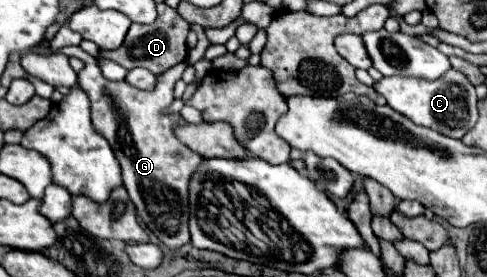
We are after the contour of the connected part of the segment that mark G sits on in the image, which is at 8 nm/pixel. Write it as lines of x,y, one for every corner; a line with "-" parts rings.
97,60
95,66
85,66
79,72
79,86
91,100
93,128
113,148
113,154
123,170
125,190
131,194
131,202
135,204
137,214
167,248
181,248
191,238
187,230
187,218
189,218
187,186
191,174
195,174
199,162
203,162
199,154
187,150
175,138
175,124
179,122
183,126
185,124
183,116
165,112
175,100
173,86
183,76
185,66
187,64
183,62
159,74
155,90
139,90
129,86
125,80
121,82
105,80
97,66

